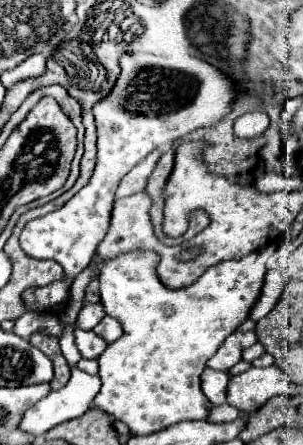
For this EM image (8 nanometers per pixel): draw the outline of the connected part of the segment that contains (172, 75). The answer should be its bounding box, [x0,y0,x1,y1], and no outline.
[20,52,234,280]

